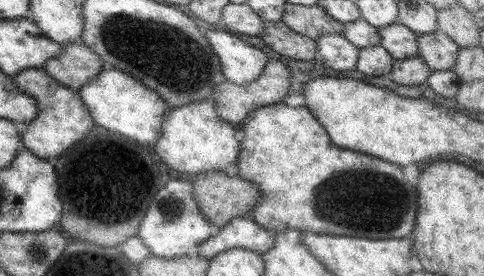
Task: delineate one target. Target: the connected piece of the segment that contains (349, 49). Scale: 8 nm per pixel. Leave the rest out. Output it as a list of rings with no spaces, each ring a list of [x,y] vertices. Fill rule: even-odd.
[[[323,34],[316,39],[316,51],[317,63],[325,63],[335,71],[349,71],[356,66],[359,48],[351,45],[343,35]]]

